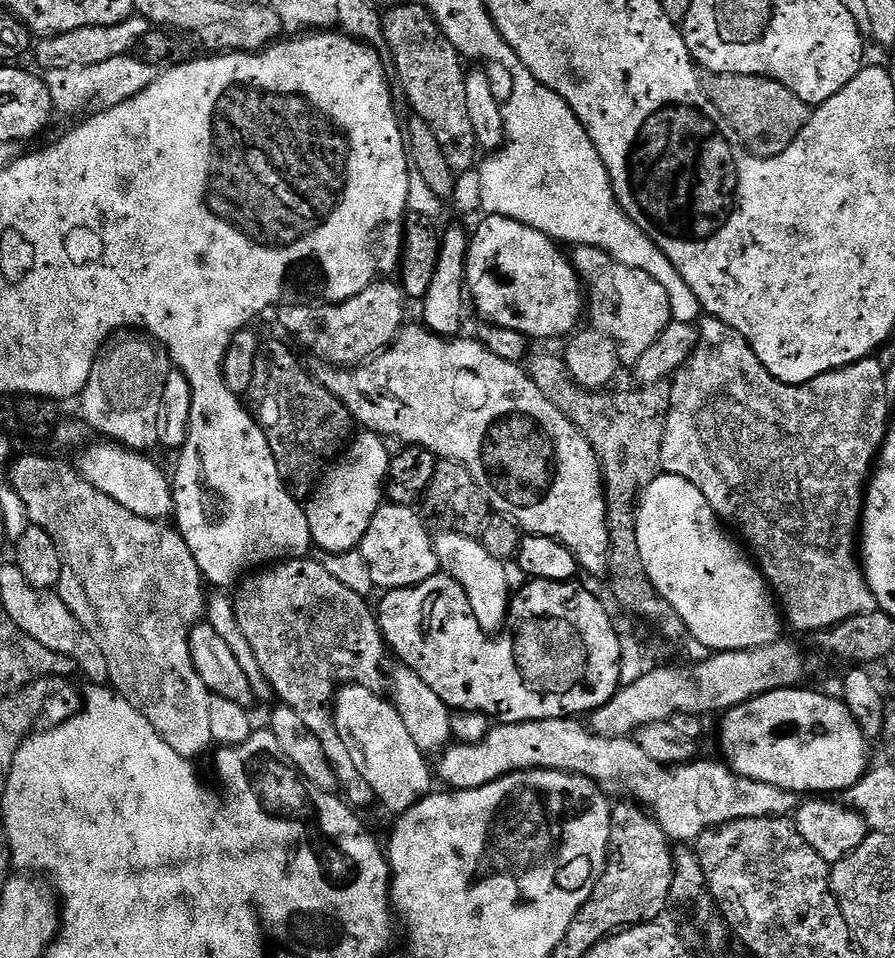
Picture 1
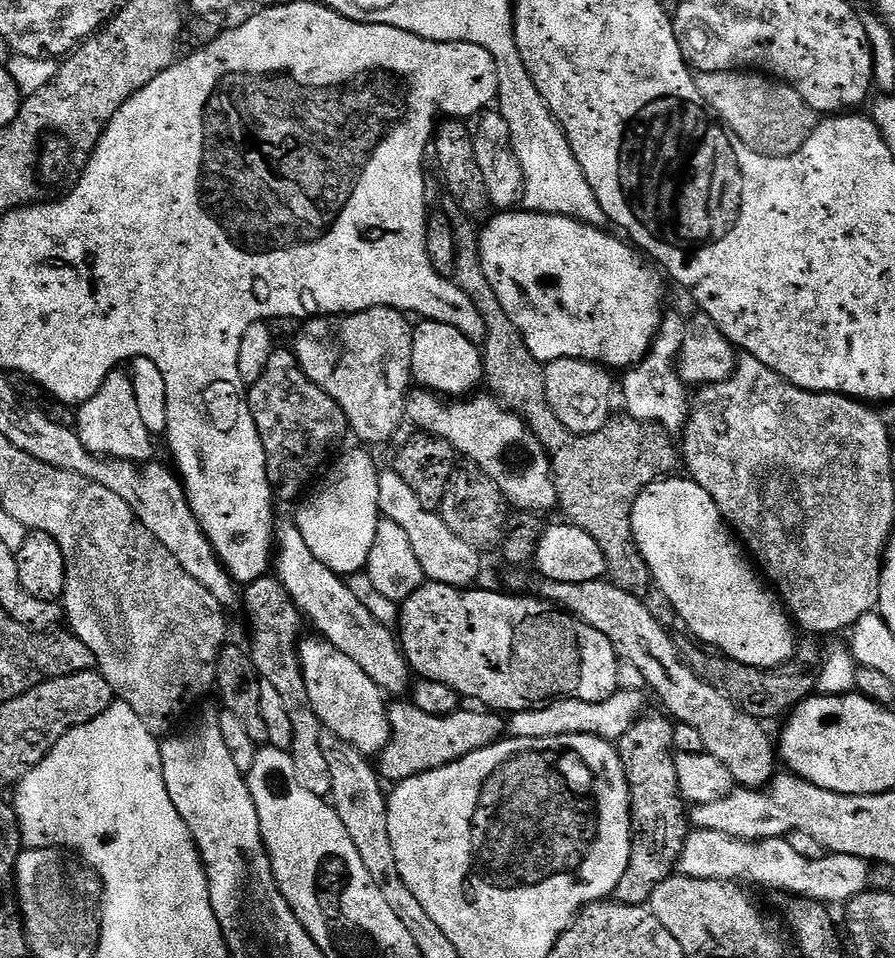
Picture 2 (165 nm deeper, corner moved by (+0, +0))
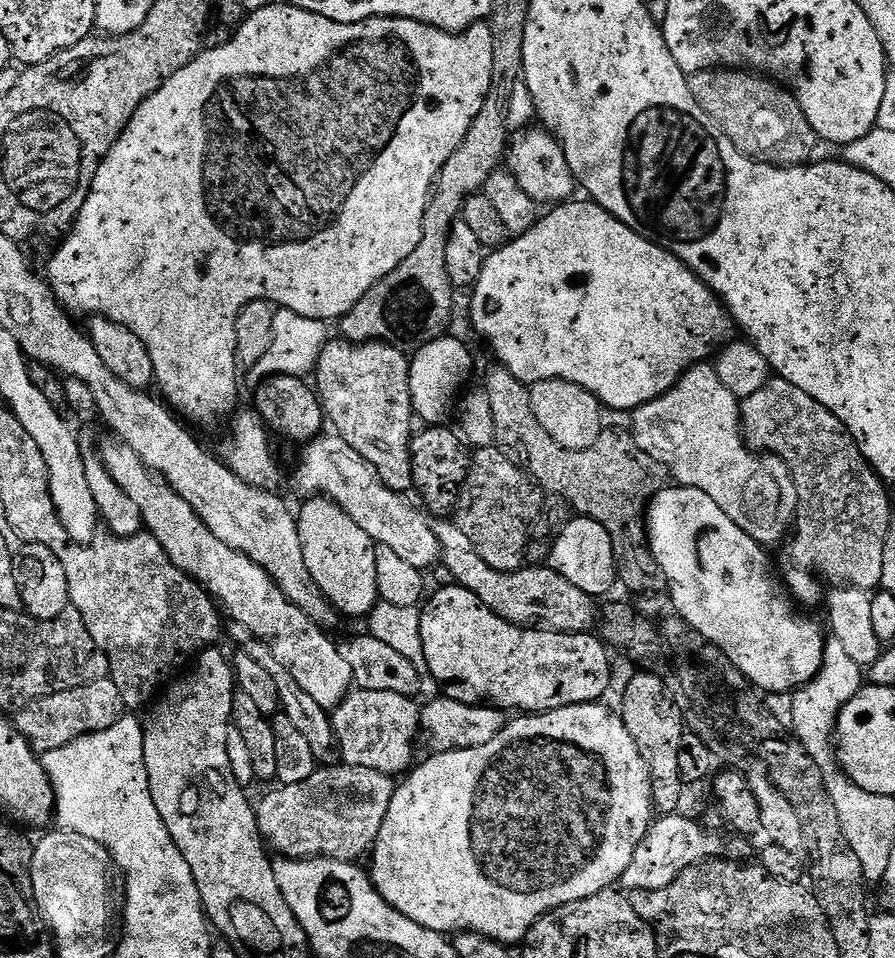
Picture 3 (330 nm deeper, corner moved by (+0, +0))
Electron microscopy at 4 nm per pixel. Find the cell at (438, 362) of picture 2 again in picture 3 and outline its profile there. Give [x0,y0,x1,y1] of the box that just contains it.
[408,334,472,426]

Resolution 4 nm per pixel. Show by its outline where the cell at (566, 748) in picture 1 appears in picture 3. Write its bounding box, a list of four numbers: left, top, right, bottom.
[330,690,422,777]

